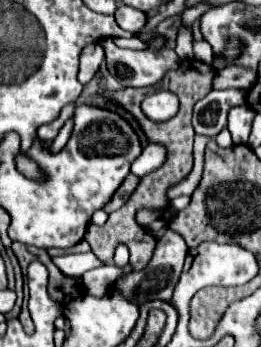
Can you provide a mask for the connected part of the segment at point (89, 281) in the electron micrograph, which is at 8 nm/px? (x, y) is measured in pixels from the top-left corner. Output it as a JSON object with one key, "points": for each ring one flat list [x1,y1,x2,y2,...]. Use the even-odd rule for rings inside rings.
{"points":[[130,264,124,268,118,268,116,265,110,265,110,267,100,267,100,269,94,269,94,273,86,273,82,277,82,285,84,285,84,291,94,295,94,297,102,297,106,287,110,287,116,279,128,274,132,271]]}

